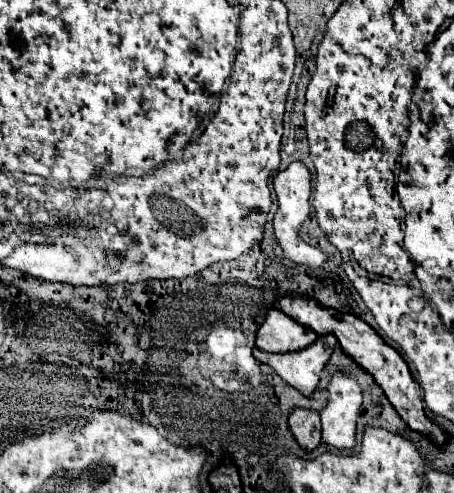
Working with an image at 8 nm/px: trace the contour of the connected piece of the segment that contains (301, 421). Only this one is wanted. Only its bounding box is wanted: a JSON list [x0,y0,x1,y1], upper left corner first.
[288,407,320,451]

